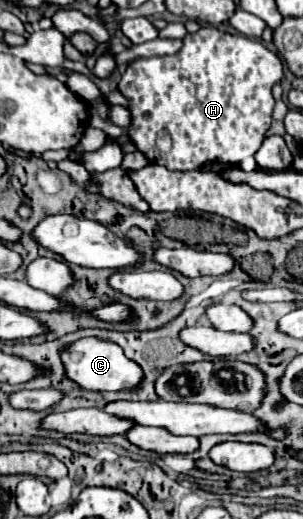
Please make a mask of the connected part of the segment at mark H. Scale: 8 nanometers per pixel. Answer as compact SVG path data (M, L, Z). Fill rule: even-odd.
M207 25L207 27L201 27L195 33L187 33L185 39L183 39L183 47L175 53L175 55L165 55L165 57L147 57L147 59L137 59L137 61L131 61L121 77L121 81L117 83L117 89L127 97L129 105L129 113L131 113L131 123L129 127L125 129L129 139L135 143L135 147L155 165L163 165L167 169L173 169L173 171L195 171L195 169L201 169L205 165L211 165L213 161L221 161L221 163L231 163L231 165L237 165L240 163L240 167L245 171L252 171L257 168L257 163L253 156L257 153L257 149L261 147L263 139L265 139L265 133L269 131L271 127L271 113L273 113L273 107L275 107L275 99L271 95L271 87L275 83L279 83L283 77L283 63L281 59L277 57L277 53L269 51L267 47L263 47L261 43L257 41L251 41L247 39L245 35L241 33L229 33L229 31L221 31L217 27ZM160 133L165 133L171 138L171 151L161 152L157 151L157 139Z

